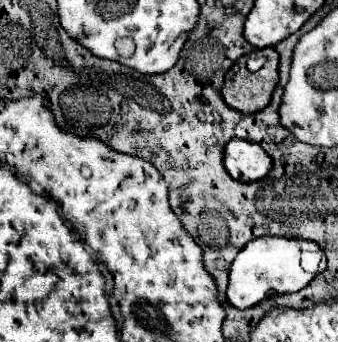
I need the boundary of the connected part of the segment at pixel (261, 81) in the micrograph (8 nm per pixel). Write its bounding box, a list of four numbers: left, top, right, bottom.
[222,48,278,114]

